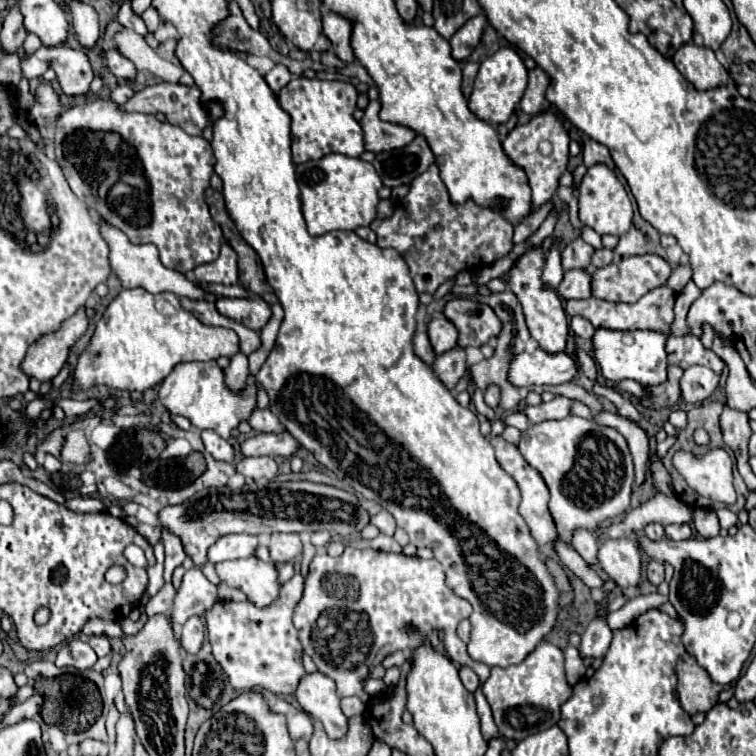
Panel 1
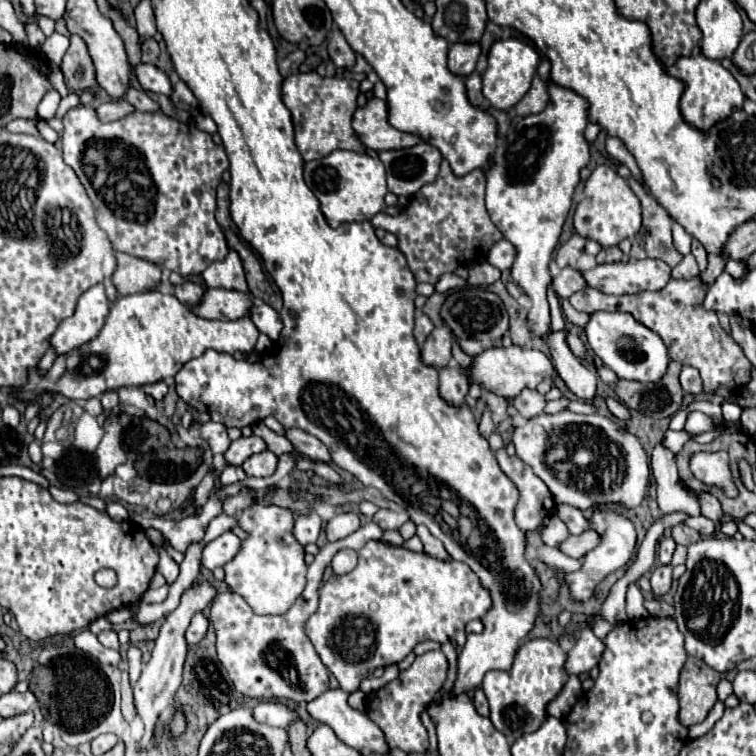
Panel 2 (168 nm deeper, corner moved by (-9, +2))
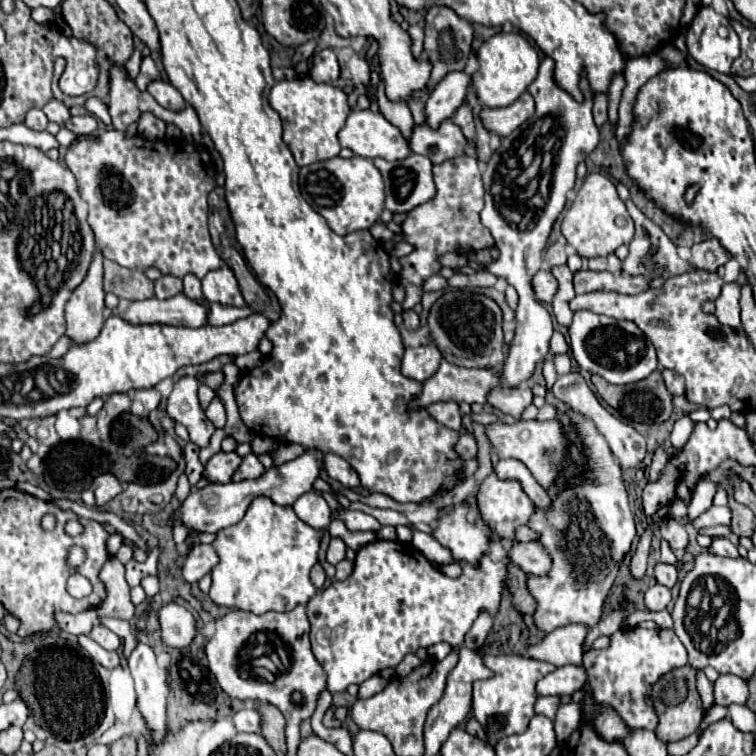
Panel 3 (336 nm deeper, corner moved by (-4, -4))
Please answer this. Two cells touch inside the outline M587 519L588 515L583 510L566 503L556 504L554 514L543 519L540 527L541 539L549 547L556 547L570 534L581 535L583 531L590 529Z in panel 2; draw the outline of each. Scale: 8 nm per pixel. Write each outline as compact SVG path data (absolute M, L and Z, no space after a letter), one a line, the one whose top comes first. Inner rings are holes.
M556 504L554 515L557 515L557 518L560 518L561 522L565 523L570 534L581 535L583 531L590 529L589 522L587 522L587 513L569 504Z
M548 515L543 519L541 524L541 539L543 543L549 547L556 547L557 544L565 541L569 537L570 533L565 523L561 522L557 515Z

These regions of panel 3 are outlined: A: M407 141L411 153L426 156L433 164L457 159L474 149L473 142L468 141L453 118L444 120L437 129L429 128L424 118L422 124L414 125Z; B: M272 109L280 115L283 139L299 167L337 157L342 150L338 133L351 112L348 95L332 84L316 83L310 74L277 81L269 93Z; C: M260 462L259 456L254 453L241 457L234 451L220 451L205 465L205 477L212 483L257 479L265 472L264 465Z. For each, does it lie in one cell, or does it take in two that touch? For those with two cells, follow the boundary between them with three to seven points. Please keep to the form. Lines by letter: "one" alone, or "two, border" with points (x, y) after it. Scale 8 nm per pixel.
A: one
B: one
C: two, border (243, 457), (233, 472), (232, 479)

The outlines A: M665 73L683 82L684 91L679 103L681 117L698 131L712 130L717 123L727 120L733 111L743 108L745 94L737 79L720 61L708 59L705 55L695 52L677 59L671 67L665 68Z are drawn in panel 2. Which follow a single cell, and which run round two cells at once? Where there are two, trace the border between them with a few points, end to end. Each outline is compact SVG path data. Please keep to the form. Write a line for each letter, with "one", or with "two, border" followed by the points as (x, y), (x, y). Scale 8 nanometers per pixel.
A: one

